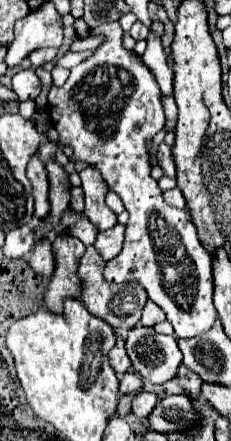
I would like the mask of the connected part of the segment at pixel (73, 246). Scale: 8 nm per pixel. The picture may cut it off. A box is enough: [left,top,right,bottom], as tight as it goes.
[45,235,85,315]

